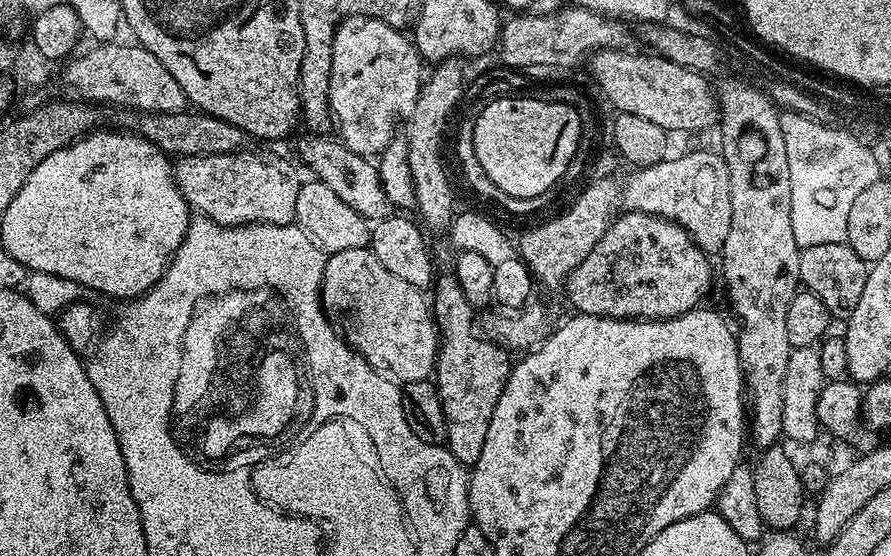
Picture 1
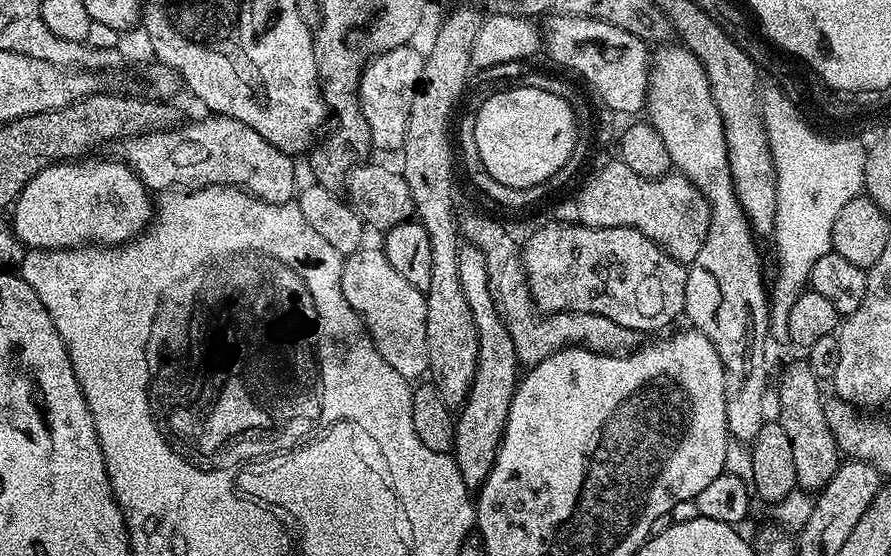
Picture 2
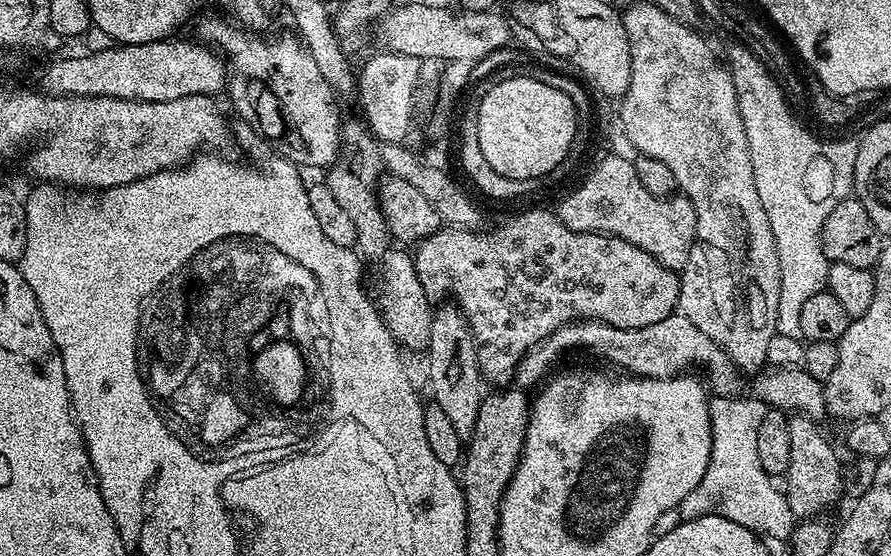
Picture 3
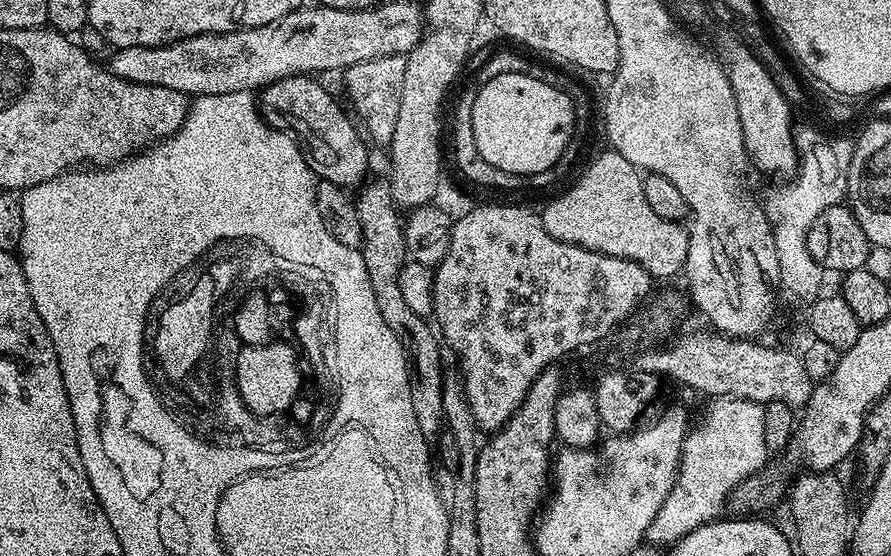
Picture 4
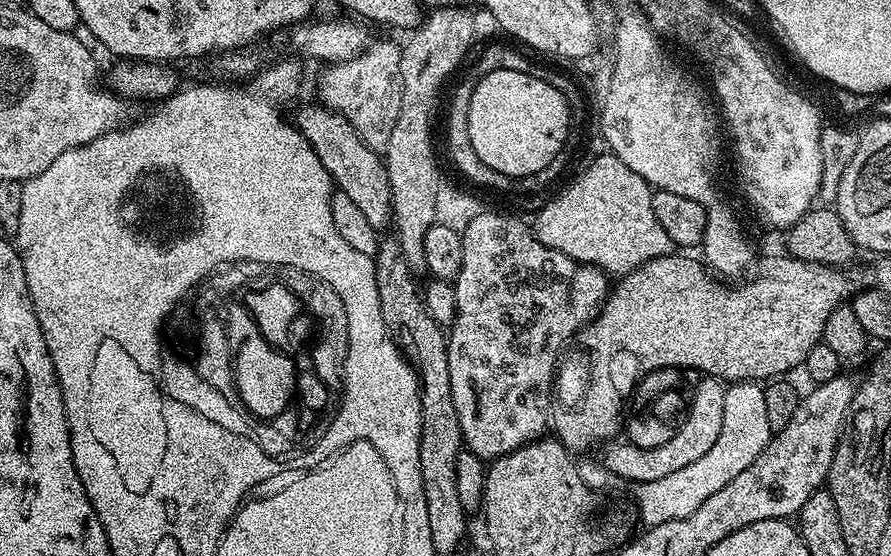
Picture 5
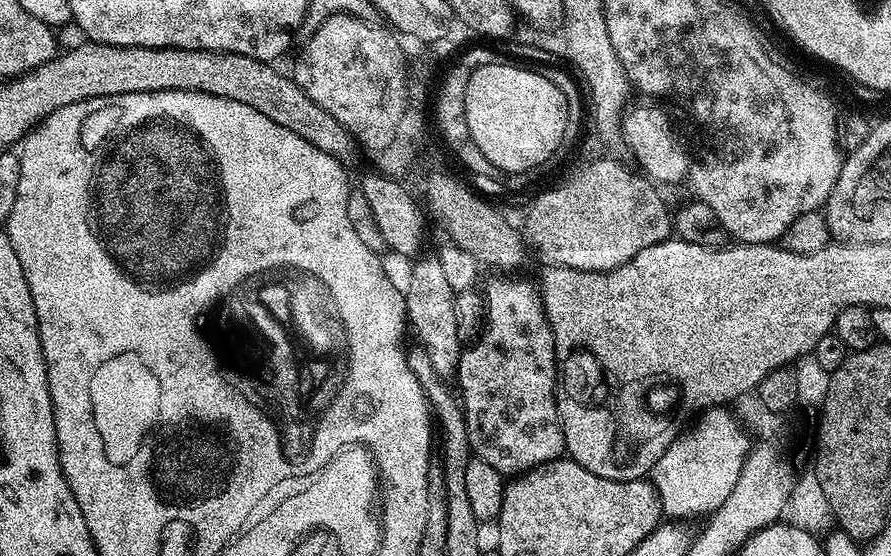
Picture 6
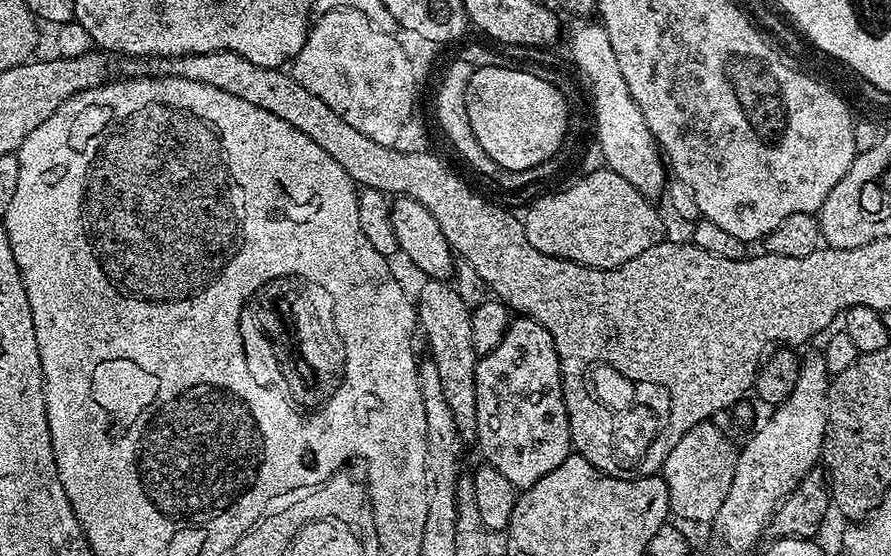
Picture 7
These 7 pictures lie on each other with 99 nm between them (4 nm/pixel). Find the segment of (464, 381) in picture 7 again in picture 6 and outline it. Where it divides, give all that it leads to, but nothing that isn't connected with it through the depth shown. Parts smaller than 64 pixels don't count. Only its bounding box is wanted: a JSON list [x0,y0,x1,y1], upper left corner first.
[403,254,462,378]

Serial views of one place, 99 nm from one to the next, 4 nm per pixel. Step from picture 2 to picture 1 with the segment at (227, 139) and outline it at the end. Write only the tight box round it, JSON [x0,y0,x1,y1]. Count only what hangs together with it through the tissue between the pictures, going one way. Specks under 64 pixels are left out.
[174,150,302,228]

